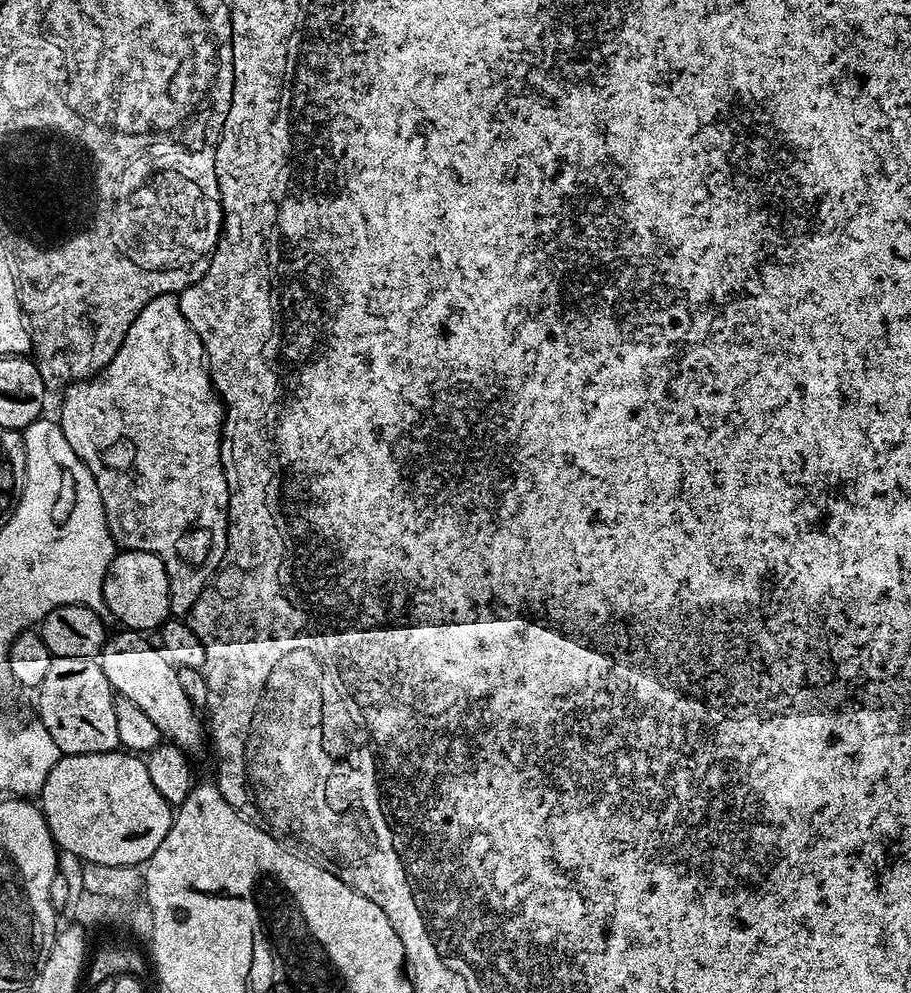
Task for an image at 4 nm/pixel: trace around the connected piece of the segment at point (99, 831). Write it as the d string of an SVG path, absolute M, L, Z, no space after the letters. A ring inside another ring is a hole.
M124 750L61 755L46 778L46 786L42 786L38 807L44 813L50 834L60 852L74 854L85 864L102 866L143 865L152 857L154 850L162 846L162 838L166 838L174 815L173 805L168 804L158 790L154 790L147 763L139 755Z

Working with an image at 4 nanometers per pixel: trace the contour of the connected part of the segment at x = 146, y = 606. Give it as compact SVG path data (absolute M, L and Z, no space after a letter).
M117 551L104 579L104 601L108 607L108 616L116 619L125 629L148 634L148 631L159 629L160 625L170 616L170 594L168 593L168 575L166 566L157 556L149 552Z

